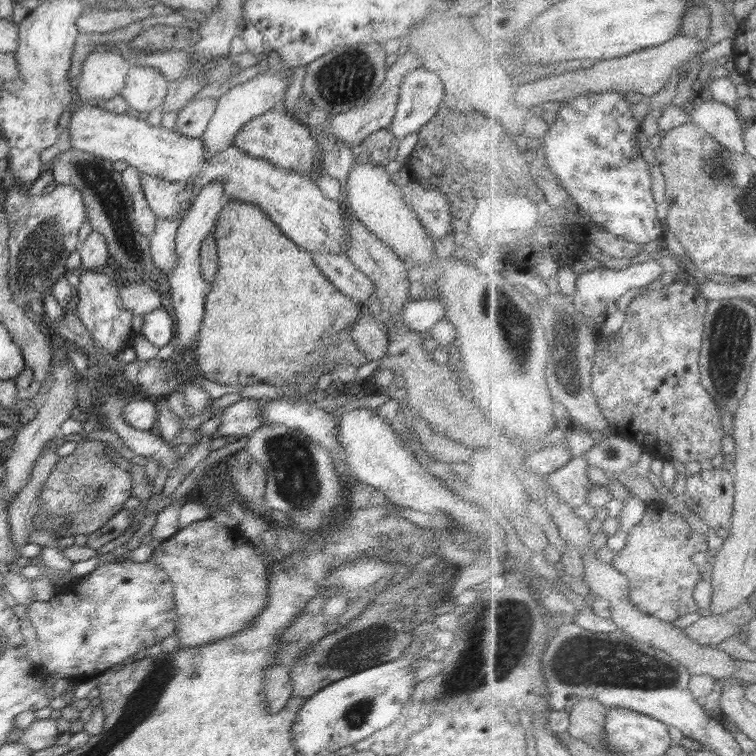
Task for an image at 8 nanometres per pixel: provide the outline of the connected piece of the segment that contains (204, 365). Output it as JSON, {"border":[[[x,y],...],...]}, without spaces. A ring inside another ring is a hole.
{"border":[[[230,200],[217,218],[214,239],[219,267],[204,300],[204,318],[197,335],[196,364],[202,376],[240,390],[259,382],[298,385],[306,368],[318,361],[325,360],[327,372],[336,367],[338,356],[326,356],[332,348],[308,346],[298,338],[322,336],[320,322],[324,328],[342,316],[348,322],[340,326],[352,324],[359,303],[340,292],[320,272],[312,254],[294,244],[258,206]]]}

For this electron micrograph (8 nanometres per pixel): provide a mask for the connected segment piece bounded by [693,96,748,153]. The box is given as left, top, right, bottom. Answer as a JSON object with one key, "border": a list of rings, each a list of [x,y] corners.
{"border":[[[710,96],[705,97],[704,102],[693,112],[693,122],[710,132],[720,143],[736,153],[746,153],[747,143],[745,140],[744,124],[742,124],[741,114],[737,108],[730,107],[724,102],[715,101]]]}

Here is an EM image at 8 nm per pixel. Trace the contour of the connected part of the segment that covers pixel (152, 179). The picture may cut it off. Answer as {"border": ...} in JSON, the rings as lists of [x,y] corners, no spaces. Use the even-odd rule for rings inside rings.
{"border":[[[139,173],[139,175],[145,200],[152,213],[164,219],[180,213],[176,219],[182,222],[184,216],[181,212],[187,212],[193,198],[198,194],[194,184],[170,182],[152,174]]]}

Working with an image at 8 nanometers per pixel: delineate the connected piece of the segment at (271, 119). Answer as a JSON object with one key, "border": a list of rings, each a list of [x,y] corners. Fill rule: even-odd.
{"border":[[[281,107],[250,120],[236,134],[231,146],[239,148],[252,157],[268,160],[280,169],[294,170],[302,175],[309,172],[309,176],[312,176],[312,171],[320,163],[318,142],[313,137],[313,131]]]}

